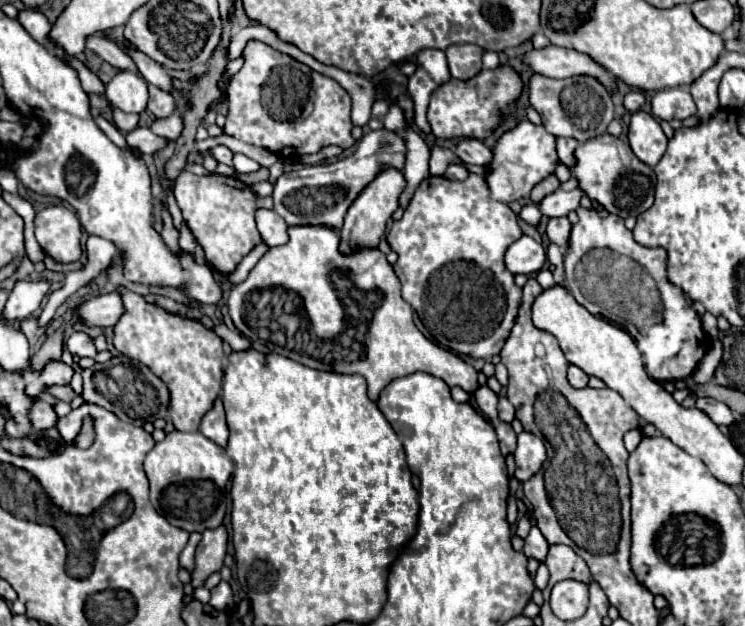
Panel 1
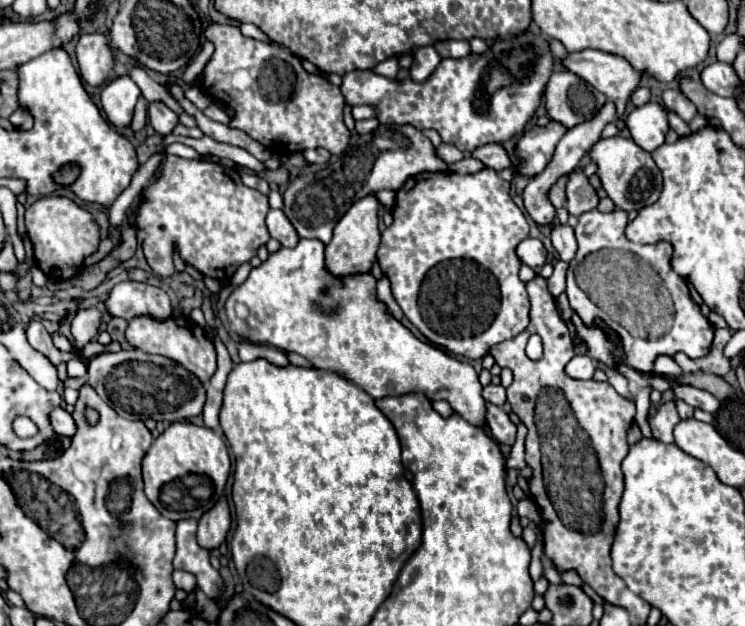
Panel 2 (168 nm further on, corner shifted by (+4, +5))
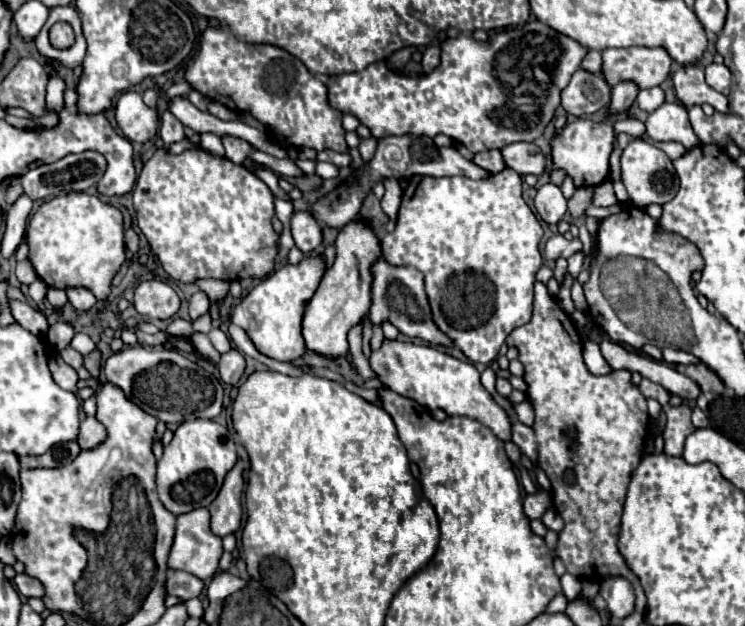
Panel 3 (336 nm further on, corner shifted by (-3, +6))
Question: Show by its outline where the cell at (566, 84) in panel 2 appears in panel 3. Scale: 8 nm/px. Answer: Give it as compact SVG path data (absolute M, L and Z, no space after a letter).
M576 70L572 74L570 84L562 90L560 98L562 98L562 108L568 114L572 114L572 116L592 116L610 102L610 88L600 74L592 74L592 72L586 72L586 70Z

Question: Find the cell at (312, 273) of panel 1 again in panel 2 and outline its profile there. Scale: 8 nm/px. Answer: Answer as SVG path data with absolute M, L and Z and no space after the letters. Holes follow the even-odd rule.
M301 239L297 247L287 249L281 247L277 253L271 253L265 263L261 263L257 269L251 269L247 281L239 285L227 299L225 311L231 329L249 343L257 345L273 345L279 351L287 353L299 353L303 355L313 367L337 373L339 377L355 383L357 387L365 389L373 399L379 397L399 397L407 393L421 393L431 401L445 399L449 405L471 425L485 427L485 399L481 397L481 383L477 371L465 363L459 361L445 351L419 341L413 337L413 333L403 327L393 315L385 311L385 305L377 299L375 293L375 279L371 273L367 275L353 275L345 279L335 279L325 269L325 257L323 257L325 245L319 239ZM237 305L245 305L249 315L239 319L237 317Z

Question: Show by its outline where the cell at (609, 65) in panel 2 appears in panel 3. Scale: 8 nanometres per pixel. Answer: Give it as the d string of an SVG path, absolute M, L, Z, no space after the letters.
M608 48L602 52L602 76L610 86L634 82L638 88L660 86L672 68L662 48Z

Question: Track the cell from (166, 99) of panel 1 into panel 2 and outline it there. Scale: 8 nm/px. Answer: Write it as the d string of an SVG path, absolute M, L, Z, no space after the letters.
M149 103L149 123L161 137L165 137L175 129L179 121L177 121L177 113L171 111L167 105Z

